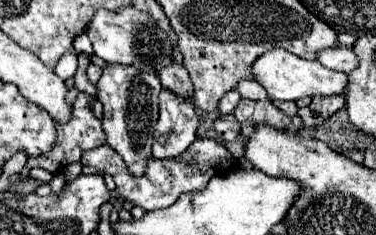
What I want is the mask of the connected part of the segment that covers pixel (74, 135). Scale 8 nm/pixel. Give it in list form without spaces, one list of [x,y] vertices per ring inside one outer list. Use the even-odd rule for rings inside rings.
[[[80,92],[80,94],[78,94],[78,98],[76,98],[76,102],[74,102],[74,108],[72,108],[70,120],[68,120],[66,124],[56,124],[58,140],[56,140],[54,148],[52,148],[50,152],[42,154],[42,156],[30,156],[28,162],[26,162],[26,166],[24,166],[22,172],[20,172],[20,178],[22,178],[22,180],[28,180],[28,172],[30,172],[32,168],[44,168],[44,170],[48,170],[48,172],[60,172],[60,170],[64,170],[64,166],[68,166],[68,164],[72,164],[72,162],[78,162],[80,156],[82,156],[82,152],[92,150],[92,148],[98,148],[98,146],[102,146],[102,144],[106,142],[106,134],[102,132],[102,122],[100,122],[100,120],[94,116],[94,112],[92,112],[94,100],[96,100],[96,98],[90,96],[90,94],[86,94],[86,92]]]

